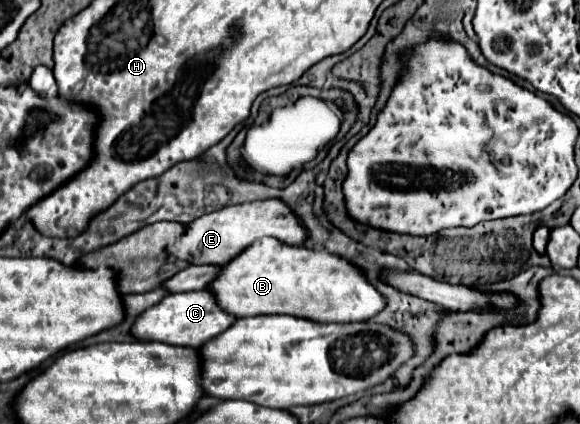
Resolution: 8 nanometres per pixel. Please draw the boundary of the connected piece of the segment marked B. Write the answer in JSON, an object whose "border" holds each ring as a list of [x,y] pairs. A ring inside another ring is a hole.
{"border":[[[270,237],[254,241],[224,267],[226,269],[222,269],[222,273],[214,279],[210,289],[216,293],[218,305],[236,317],[288,313],[320,323],[348,323],[372,319],[374,315],[378,315],[378,311],[382,311],[382,307],[386,307],[386,297],[368,281],[362,267],[354,267],[354,263],[338,255],[326,255],[320,251],[310,251],[306,247],[290,247]]]}

